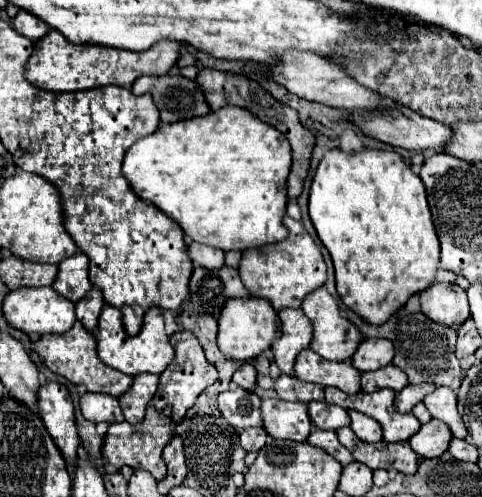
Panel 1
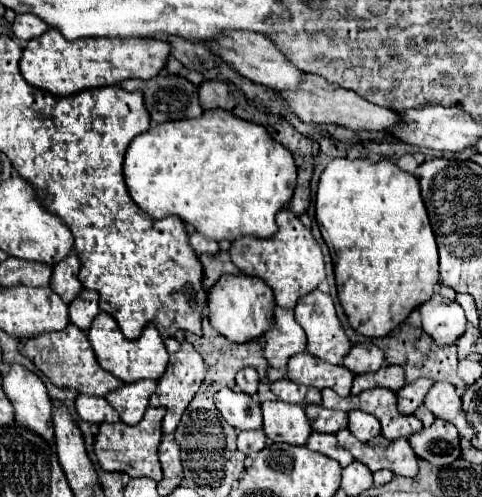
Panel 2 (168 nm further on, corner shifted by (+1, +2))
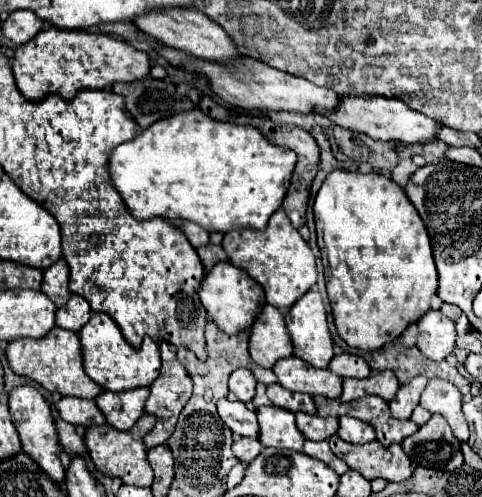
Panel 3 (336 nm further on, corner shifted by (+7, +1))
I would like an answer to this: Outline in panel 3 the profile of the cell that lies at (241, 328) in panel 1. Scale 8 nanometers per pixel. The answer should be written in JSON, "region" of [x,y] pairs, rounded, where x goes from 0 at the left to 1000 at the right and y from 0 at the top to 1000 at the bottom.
{"region":[[[459,525],[450,529],[417,565],[409,594],[421,610],[421,618],[429,622],[434,638],[442,650],[450,650],[450,658],[459,658],[459,666],[483,674],[492,666],[512,666],[525,646],[533,642],[533,634],[546,622],[550,610],[550,594],[546,594],[546,577],[517,561],[517,553],[508,553],[508,545],[483,537],[475,525]]]}

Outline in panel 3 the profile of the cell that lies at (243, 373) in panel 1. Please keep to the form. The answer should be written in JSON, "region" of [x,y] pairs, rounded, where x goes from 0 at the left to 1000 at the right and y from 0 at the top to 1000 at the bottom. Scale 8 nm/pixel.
{"region":[[[492,742],[475,759],[475,791],[504,811],[517,811],[529,799],[529,775],[533,767],[517,742]]]}

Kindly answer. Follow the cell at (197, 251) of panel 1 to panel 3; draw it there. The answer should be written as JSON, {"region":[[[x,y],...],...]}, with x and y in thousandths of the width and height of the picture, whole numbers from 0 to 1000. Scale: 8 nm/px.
{"region":[[[384,445],[384,449],[376,453],[376,465],[384,469],[384,477],[392,481],[392,489],[396,489],[400,497],[417,497],[417,493],[429,493],[429,489],[434,489],[434,469],[429,469],[421,457],[413,457],[409,449]]]}

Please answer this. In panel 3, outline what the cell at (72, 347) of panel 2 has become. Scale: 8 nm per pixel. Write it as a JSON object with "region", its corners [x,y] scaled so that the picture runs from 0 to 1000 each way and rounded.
{"region":[[[110,658],[89,682],[23,686],[10,702],[10,718],[27,751],[77,767],[85,779],[93,779],[106,791],[127,791],[139,799],[172,799],[172,803],[197,803],[205,791],[214,791],[214,783],[197,767],[189,767],[172,746],[164,678],[151,666]]]}

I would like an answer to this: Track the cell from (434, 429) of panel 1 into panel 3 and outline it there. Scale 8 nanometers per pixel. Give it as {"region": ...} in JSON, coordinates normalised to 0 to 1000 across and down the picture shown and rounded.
{"region":[[[898,835],[865,871],[849,875],[832,899],[861,940],[940,948],[961,936],[956,891],[915,835]]]}

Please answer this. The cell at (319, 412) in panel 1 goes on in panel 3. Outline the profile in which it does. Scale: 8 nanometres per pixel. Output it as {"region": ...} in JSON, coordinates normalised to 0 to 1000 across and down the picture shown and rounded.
{"region":[[[616,831],[616,863],[645,887],[674,887],[699,871],[703,847],[695,839]]]}

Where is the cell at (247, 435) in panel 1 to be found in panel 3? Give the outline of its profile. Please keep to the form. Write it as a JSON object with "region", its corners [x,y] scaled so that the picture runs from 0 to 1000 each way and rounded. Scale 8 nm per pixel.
{"region":[[[500,879],[500,883],[492,883],[492,887],[483,891],[483,911],[488,911],[488,920],[492,920],[504,936],[521,932],[521,928],[541,911],[541,903],[546,903],[546,895],[537,891],[537,883]]]}

